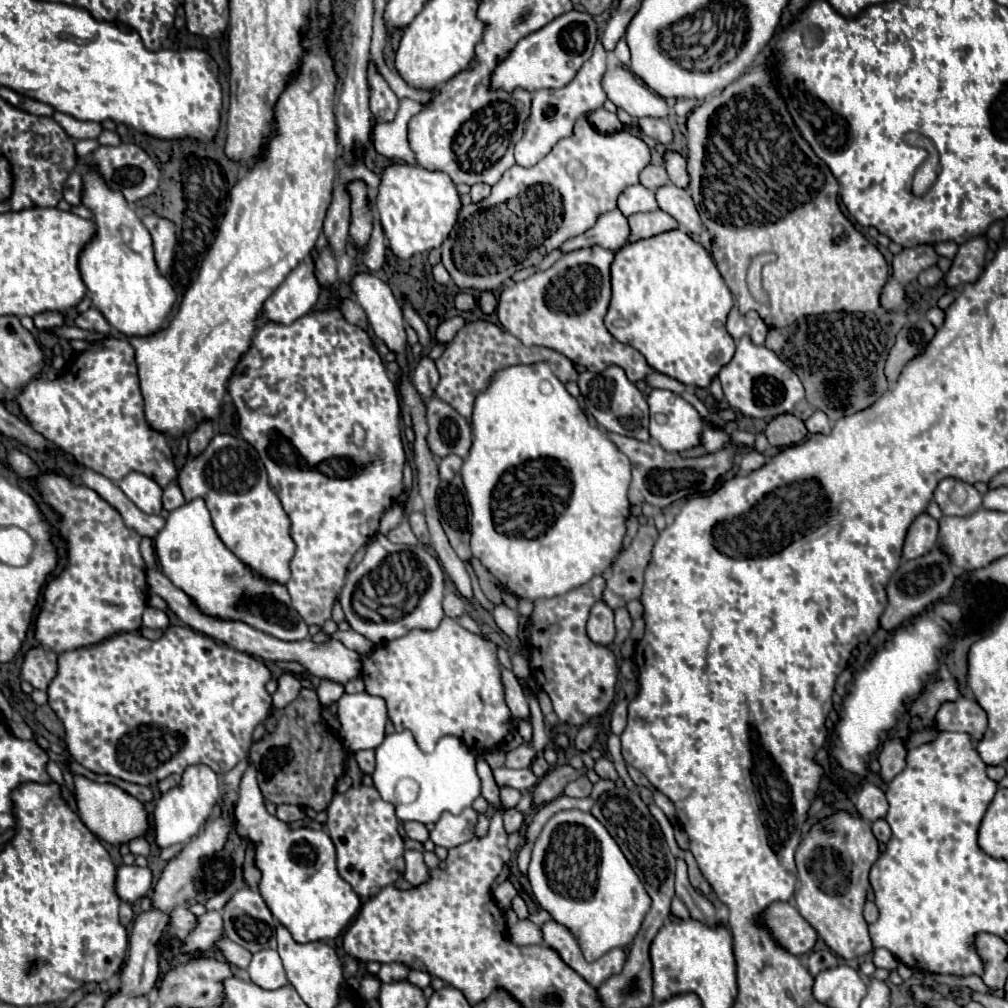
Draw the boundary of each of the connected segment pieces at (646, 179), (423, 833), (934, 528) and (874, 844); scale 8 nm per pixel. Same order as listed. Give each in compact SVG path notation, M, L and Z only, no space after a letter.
M650 164L648 168L644 168L644 172L640 174L640 184L644 184L650 190L656 190L660 186L664 186L668 182L668 174L662 166L654 166Z
M404 822L404 832L406 832L408 838L418 840L418 842L426 842L430 838L426 826L420 824L420 822Z
M920 514L908 528L906 542L902 548L902 558L914 560L932 552L932 548L936 546L936 540L938 540L938 522L928 514Z
M838 810L832 816L816 822L802 834L802 842L796 850L800 880L794 894L796 908L818 930L824 942L846 960L874 950L868 924L862 918L862 908L870 886L868 872L878 854L878 840L872 834L870 822L856 818L846 810Z

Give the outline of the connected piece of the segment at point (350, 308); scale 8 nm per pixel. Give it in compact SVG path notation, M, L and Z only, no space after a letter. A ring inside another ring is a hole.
M344 300L344 302L340 304L340 310L342 310L342 314L344 314L344 318L346 318L348 322L358 324L358 326L362 326L364 330L368 328L366 312L364 312L364 310L360 308L360 304L356 304L354 300Z

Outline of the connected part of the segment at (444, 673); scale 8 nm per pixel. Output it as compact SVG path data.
M444 618L436 630L424 632L416 628L402 638L376 646L374 652L362 656L360 678L368 694L386 700L388 716L394 722L396 730L410 730L416 738L416 744L424 752L432 752L436 742L448 734L460 738L472 752L488 752L502 746L504 736L514 730L512 714L508 712L508 706L504 702L496 644L472 634L450 618Z

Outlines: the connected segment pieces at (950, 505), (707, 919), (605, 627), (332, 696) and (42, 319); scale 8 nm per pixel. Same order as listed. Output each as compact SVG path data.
M944 478L934 492L934 502L944 516L970 516L982 506L982 496L972 484Z
M678 858L678 864L676 864L676 896L686 904L692 918L708 926L716 924L714 906L698 890L692 888L692 884L688 882L688 874L686 874L686 862L682 858Z
M602 600L594 604L588 620L588 636L596 644L608 646L616 638L616 626L614 626L614 610L608 608Z
M320 680L320 686L318 686L316 692L318 692L318 698L320 698L322 706L332 706L344 694L344 686L336 684L332 680Z
M44 312L44 314L36 314L34 318L34 326L38 330L50 330L54 326L62 326L64 324L64 316L58 312Z

